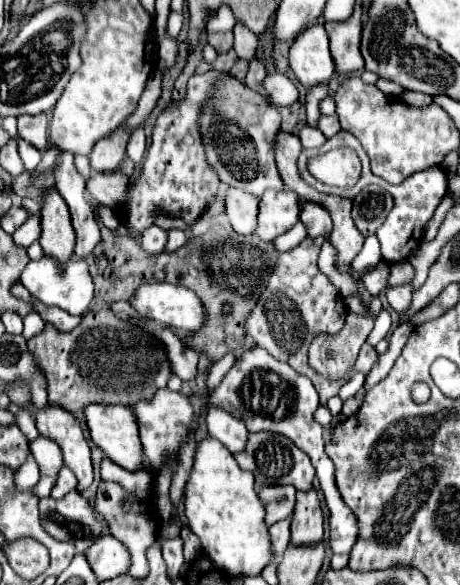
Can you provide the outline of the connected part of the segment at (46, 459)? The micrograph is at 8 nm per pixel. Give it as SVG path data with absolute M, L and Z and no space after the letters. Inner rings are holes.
M36 437L30 443L30 451L32 451L36 463L40 465L40 475L42 475L38 485L32 489L32 495L42 499L42 497L50 495L50 489L54 485L58 469L62 467L60 447L56 443L52 443L50 439L46 439L46 437Z

